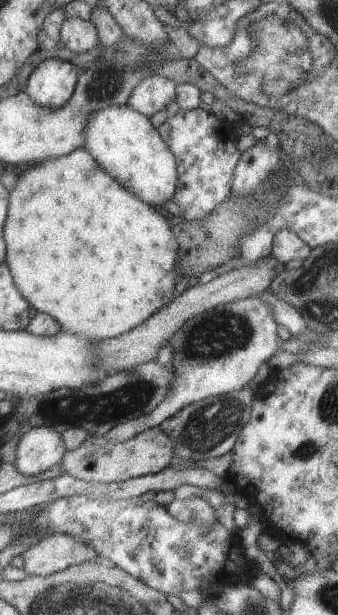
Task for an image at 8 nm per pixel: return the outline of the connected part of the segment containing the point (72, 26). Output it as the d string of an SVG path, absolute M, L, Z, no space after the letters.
M67 17L62 25L61 40L72 51L86 53L100 45L100 31L92 21Z

